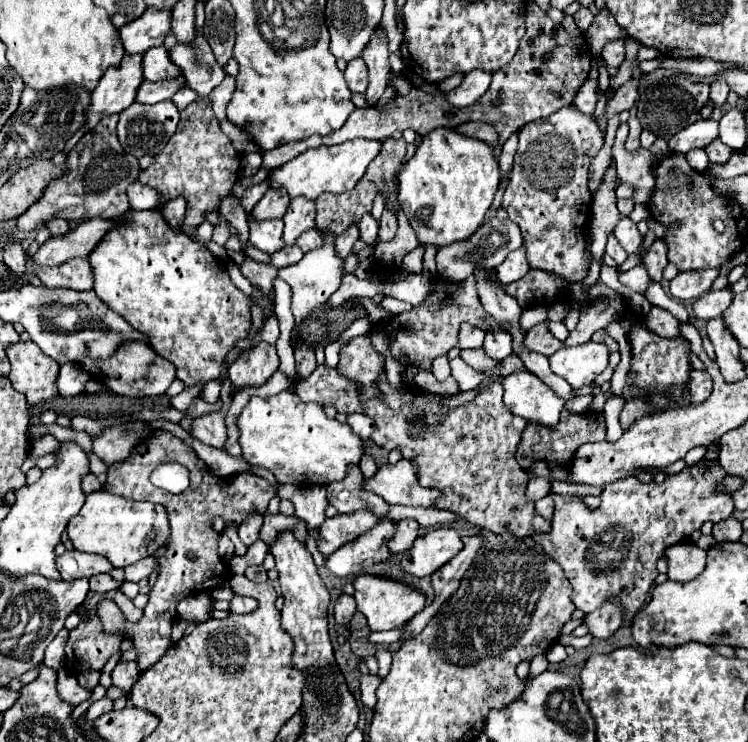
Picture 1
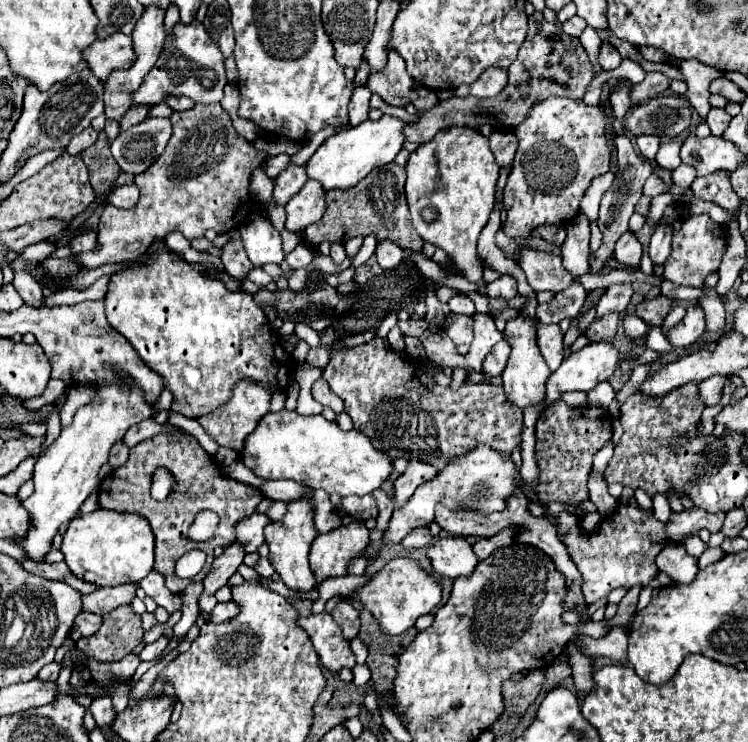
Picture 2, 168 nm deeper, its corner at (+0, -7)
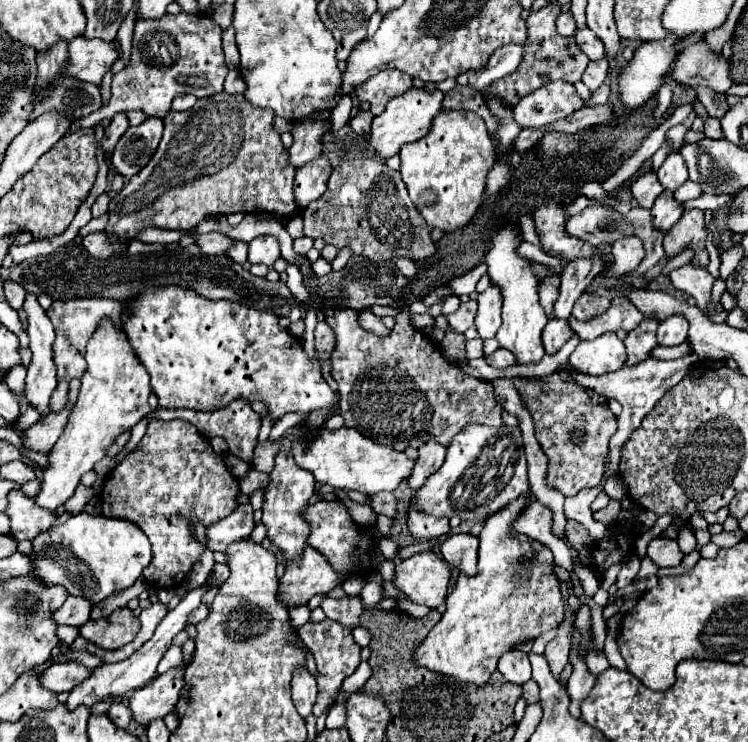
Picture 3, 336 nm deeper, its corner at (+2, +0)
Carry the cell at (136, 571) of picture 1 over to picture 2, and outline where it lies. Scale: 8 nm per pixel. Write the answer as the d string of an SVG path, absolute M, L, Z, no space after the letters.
M112 586L112 588L98 588L92 594L86 594L82 600L82 610L94 612L94 614L106 614L114 610L116 606L130 604L136 596L138 586Z

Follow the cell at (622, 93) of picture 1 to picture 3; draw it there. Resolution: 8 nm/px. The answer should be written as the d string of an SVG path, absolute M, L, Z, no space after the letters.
M704 41L686 47L674 65L672 81L686 87L708 87L716 93L726 93L732 87L730 67L724 55L714 53Z

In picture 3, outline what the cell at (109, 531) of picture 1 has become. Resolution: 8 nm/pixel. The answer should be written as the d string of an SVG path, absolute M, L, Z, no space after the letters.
M78 513L64 525L50 527L32 539L32 575L46 585L62 585L68 595L90 599L92 605L104 601L124 587L132 587L150 563L150 541L138 525L124 519Z

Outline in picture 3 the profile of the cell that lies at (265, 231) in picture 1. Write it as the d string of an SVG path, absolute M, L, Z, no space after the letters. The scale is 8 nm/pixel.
M262 235L254 241L250 241L250 253L248 253L250 263L264 263L264 265L272 267L278 257L280 257L280 247L278 247L276 237Z

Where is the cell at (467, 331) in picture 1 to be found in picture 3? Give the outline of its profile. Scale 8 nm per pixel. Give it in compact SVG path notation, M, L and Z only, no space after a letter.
M468 301L462 303L456 313L448 315L448 323L454 327L454 331L464 333L474 325L474 315L476 315L476 301Z

